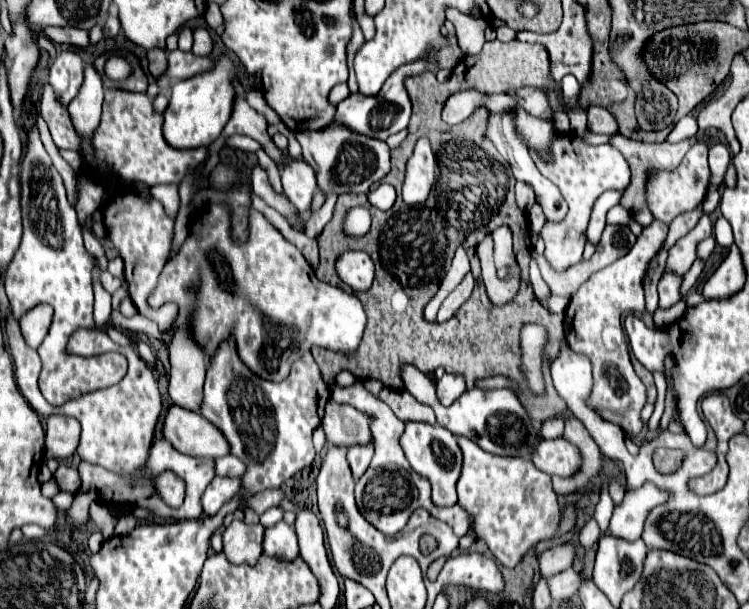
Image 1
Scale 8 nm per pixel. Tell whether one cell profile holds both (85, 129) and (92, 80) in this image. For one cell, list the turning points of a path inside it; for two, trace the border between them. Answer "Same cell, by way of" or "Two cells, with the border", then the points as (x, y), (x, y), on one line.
Same cell, by way of (87, 105)

